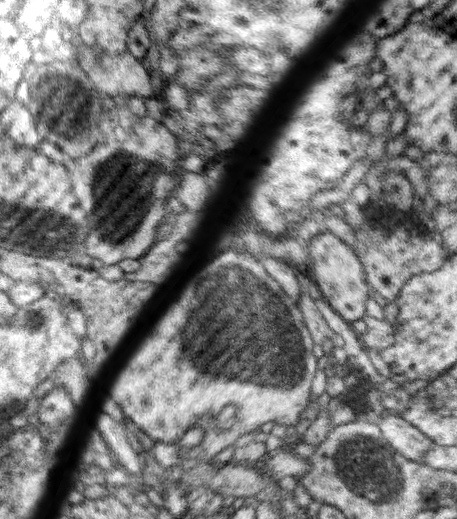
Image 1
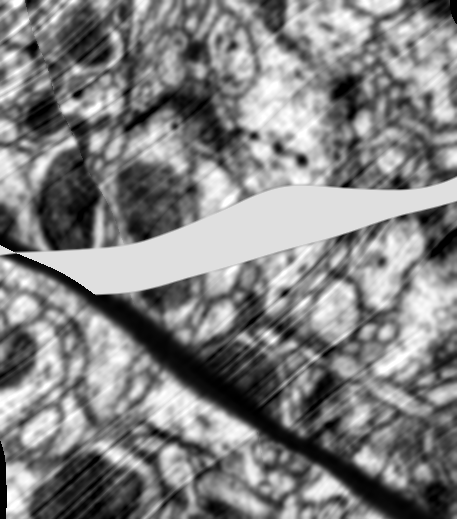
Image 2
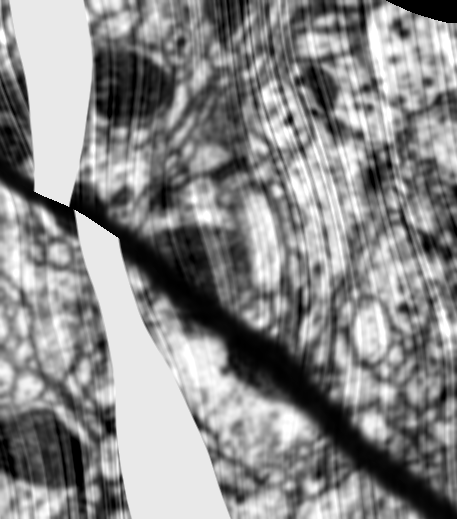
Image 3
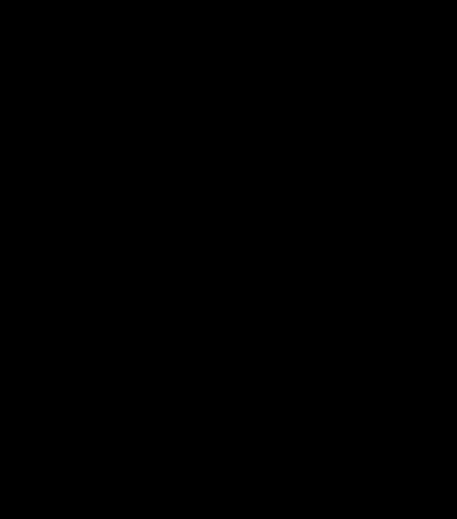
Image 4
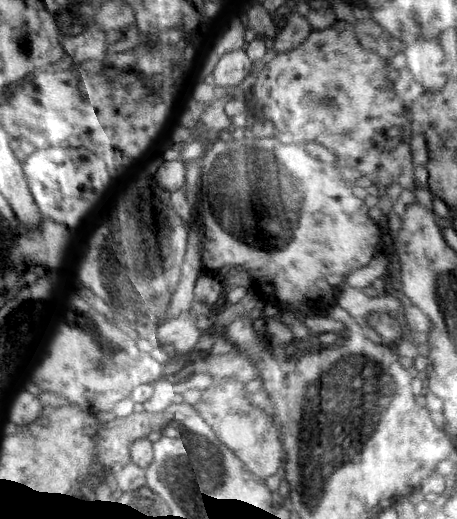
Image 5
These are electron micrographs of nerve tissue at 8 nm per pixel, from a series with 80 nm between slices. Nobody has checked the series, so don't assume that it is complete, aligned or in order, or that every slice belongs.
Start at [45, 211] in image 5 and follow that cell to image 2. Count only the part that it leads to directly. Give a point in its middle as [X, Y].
[230, 53]

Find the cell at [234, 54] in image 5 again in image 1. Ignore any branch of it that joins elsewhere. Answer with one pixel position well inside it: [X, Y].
[340, 277]

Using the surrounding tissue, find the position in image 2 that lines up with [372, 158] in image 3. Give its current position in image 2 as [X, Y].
[333, 75]

